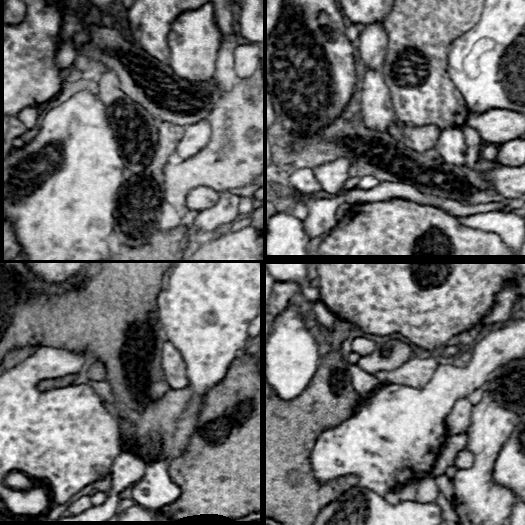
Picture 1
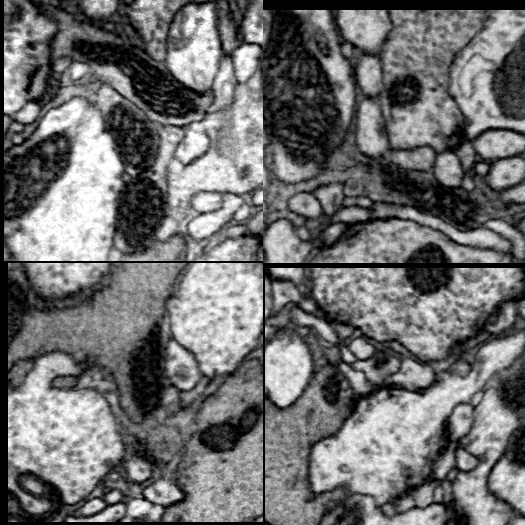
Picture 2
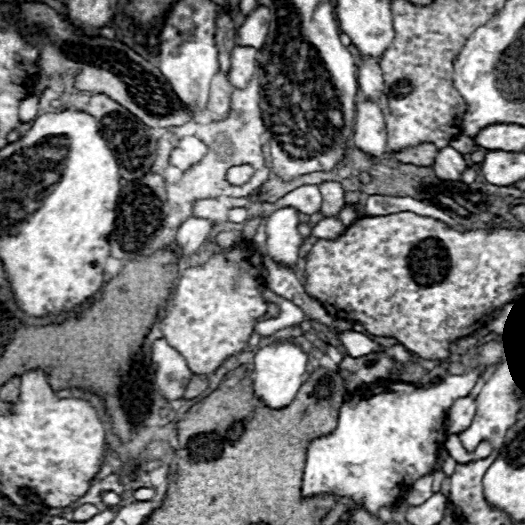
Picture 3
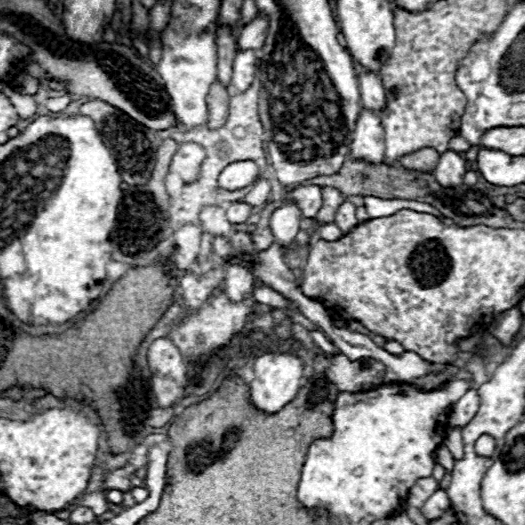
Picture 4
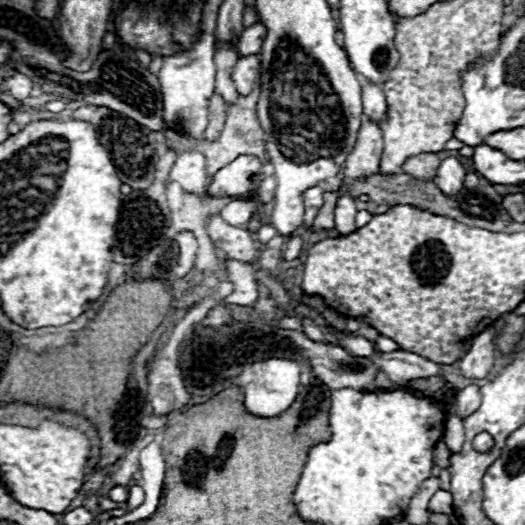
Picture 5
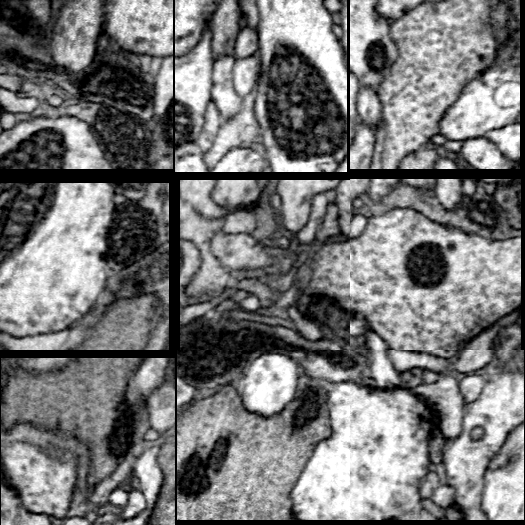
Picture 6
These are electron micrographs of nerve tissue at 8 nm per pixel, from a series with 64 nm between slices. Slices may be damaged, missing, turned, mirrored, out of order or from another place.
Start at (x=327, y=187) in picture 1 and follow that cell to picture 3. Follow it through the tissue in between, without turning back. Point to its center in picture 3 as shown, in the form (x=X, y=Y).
(x=333, y=192)

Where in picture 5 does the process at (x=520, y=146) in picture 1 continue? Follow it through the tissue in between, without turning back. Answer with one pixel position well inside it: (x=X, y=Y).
(x=493, y=164)

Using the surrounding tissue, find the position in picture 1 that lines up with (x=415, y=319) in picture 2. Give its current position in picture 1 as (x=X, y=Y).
(x=416, y=315)

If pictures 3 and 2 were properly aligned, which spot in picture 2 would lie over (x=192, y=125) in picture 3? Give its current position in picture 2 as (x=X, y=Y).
(x=196, y=123)

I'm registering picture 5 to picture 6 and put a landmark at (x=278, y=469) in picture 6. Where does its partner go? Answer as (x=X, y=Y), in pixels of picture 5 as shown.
(x=277, y=475)

